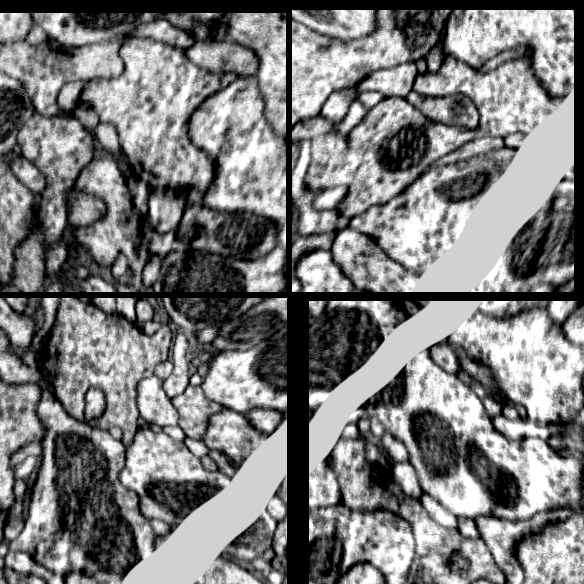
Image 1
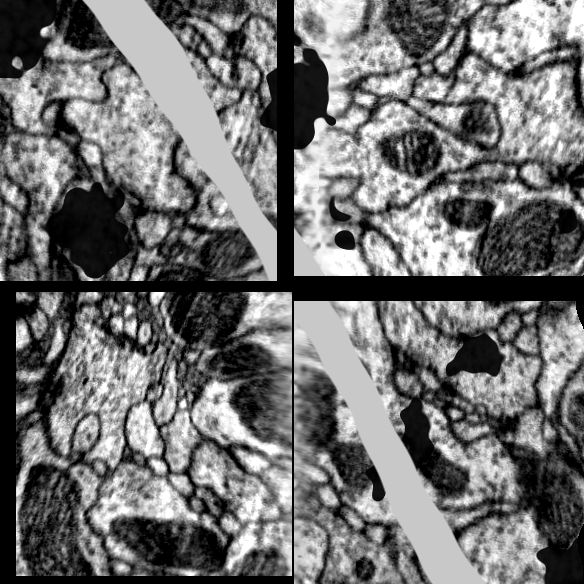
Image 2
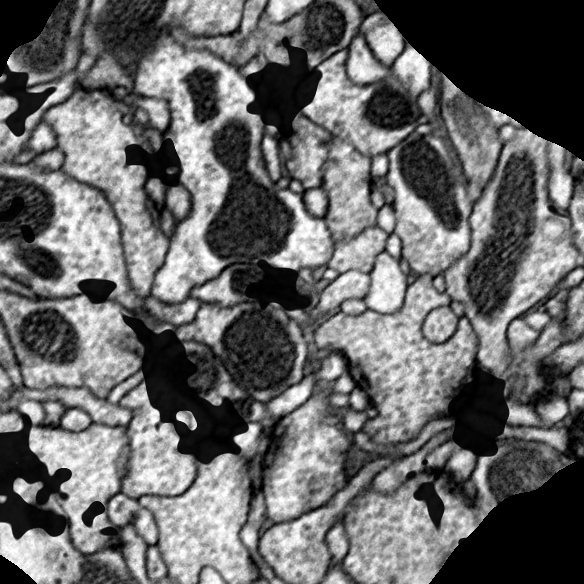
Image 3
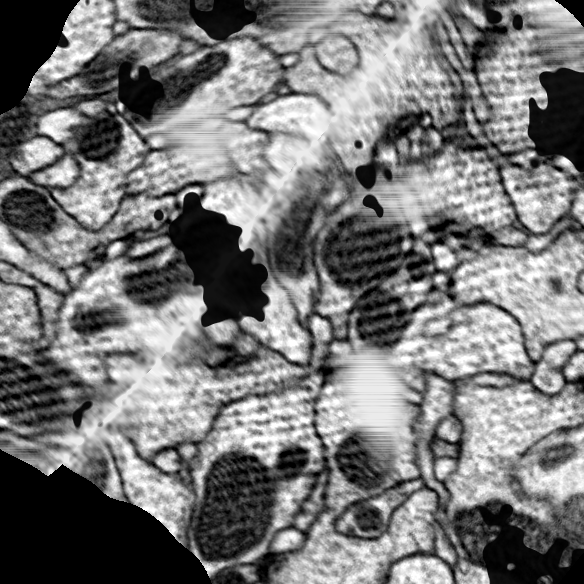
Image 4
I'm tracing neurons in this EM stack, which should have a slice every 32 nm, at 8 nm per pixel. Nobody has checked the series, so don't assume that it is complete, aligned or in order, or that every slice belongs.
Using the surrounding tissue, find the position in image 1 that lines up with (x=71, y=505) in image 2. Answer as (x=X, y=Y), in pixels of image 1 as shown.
(x=102, y=469)

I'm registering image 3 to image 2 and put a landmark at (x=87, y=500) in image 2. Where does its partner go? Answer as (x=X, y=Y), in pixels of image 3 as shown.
(x=461, y=261)

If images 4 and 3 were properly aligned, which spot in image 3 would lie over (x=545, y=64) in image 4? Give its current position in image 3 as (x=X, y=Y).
(x=442, y=549)

